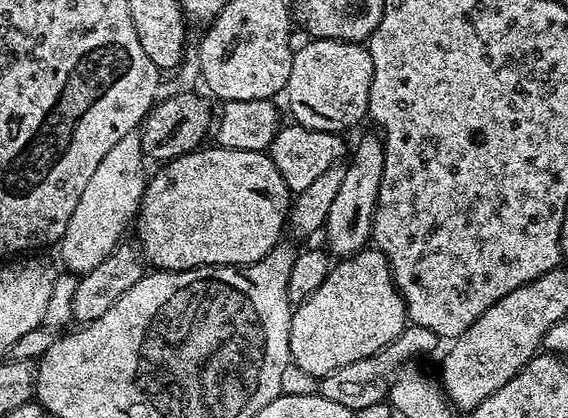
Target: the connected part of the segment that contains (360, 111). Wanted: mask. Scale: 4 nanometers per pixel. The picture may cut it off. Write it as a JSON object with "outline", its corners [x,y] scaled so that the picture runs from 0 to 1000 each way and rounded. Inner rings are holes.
{"outline":[[[544,93],[532,117],[516,129],[512,179],[502,201],[500,239],[509,239],[509,270],[518,292],[548,313],[576,313],[606,321],[607,309],[644,287],[650,268],[650,220],[657,187],[657,153],[648,115],[627,98],[592,98],[590,93]]]}

